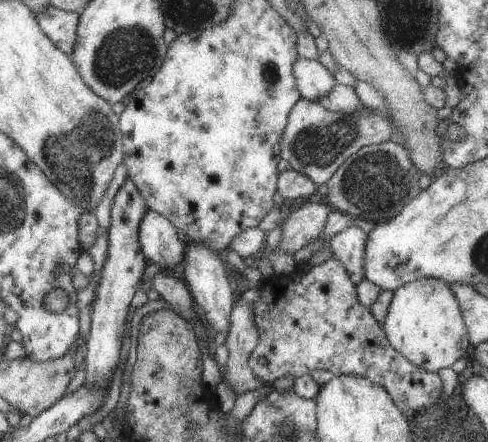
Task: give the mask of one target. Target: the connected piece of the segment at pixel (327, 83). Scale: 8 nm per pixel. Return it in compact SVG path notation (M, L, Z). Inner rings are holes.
M299 57L293 66L294 78L302 98L318 102L338 82L316 59Z

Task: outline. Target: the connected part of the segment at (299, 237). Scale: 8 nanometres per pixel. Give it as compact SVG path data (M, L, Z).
M306 202L295 212L286 215L282 238L276 249L294 254L310 239L323 236L329 214L334 210L328 202Z

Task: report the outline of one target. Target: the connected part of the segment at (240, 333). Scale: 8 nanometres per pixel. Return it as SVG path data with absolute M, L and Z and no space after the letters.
M236 297L236 307L230 315L230 326L228 330L225 345L229 350L229 357L227 360L226 369L223 372L222 382L239 397L248 391L255 391L266 387L267 384L262 379L259 379L250 368L249 354L256 348L259 341L259 334L254 320L252 307L250 303L244 303L240 297Z

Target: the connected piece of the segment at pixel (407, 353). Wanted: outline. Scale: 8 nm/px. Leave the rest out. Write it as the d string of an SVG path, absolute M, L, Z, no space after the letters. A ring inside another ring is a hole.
M424 277L410 281L395 290L394 298L382 325L387 339L400 354L403 354L411 363L428 372L437 373L442 368L451 367L459 358L467 358L472 344L469 339L468 327L461 313L459 300L449 283L434 277Z

